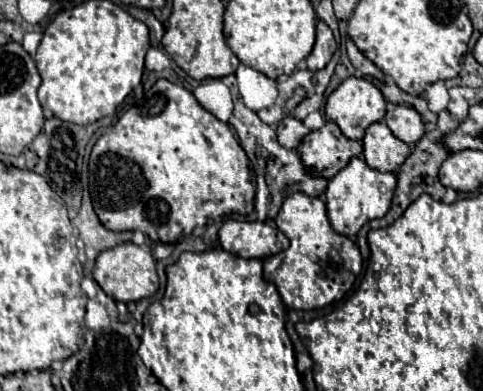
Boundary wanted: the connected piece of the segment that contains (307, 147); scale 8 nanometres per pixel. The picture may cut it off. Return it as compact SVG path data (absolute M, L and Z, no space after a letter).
M327 121L321 129L311 131L297 151L309 173L331 179L351 161L351 157L363 153L363 145L347 139L337 123Z

